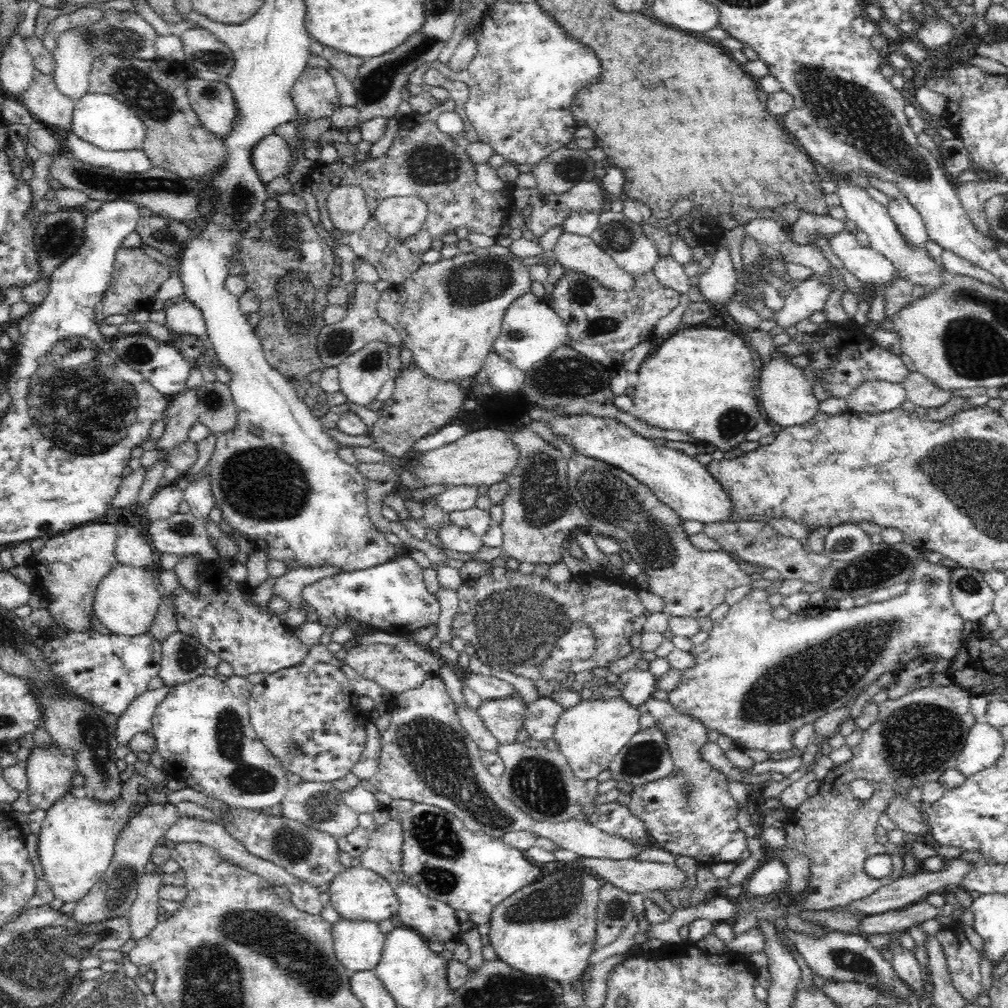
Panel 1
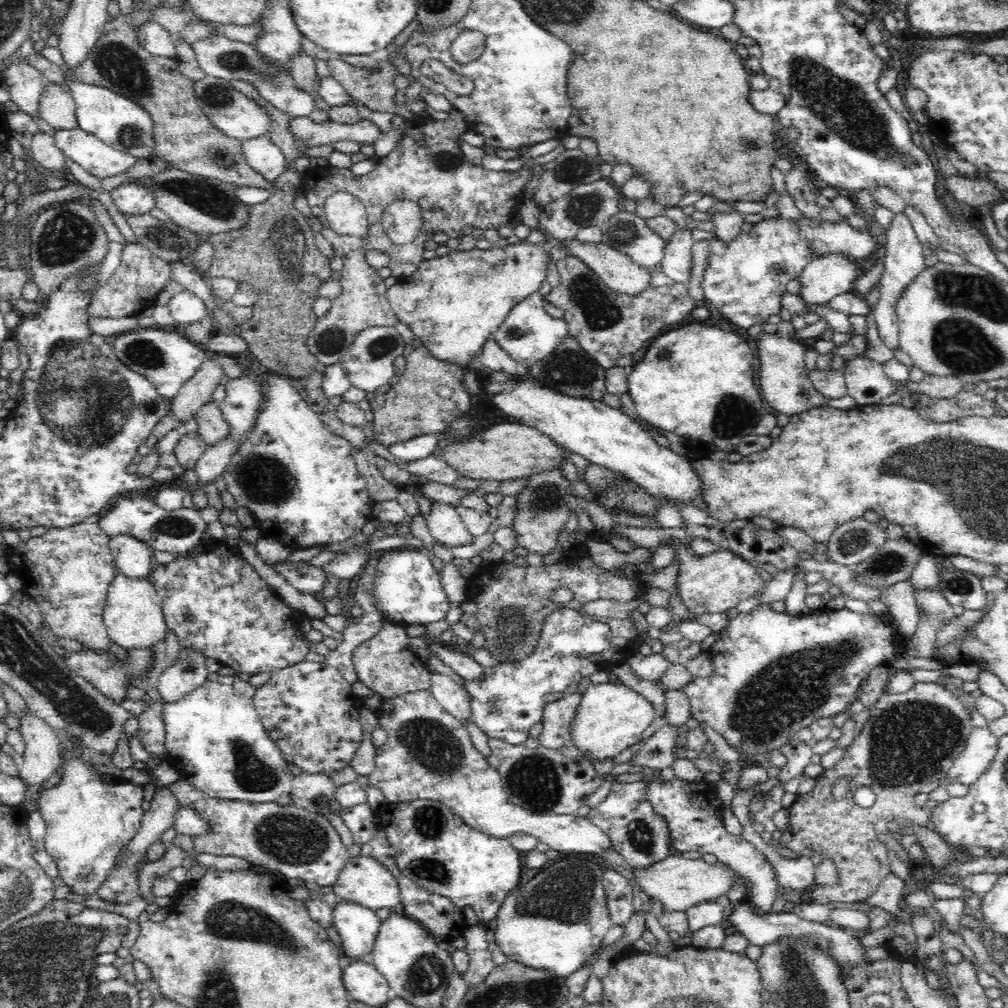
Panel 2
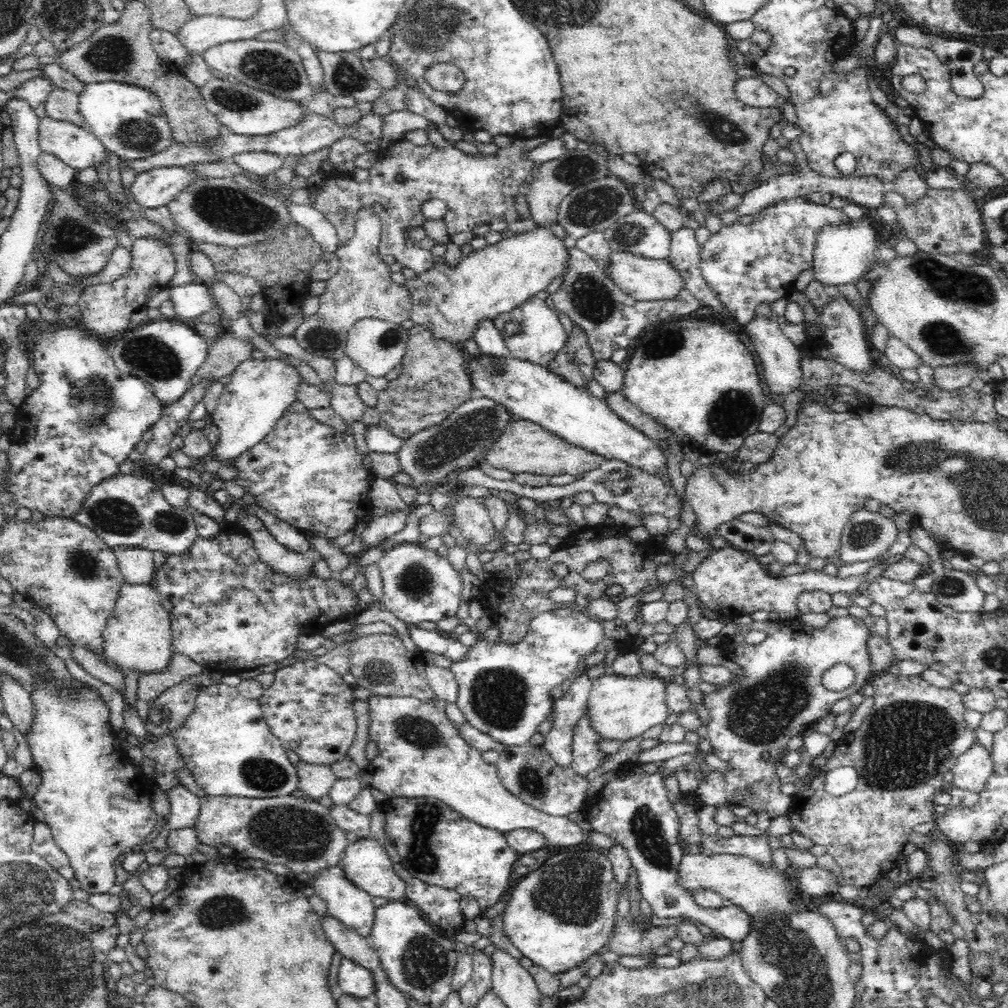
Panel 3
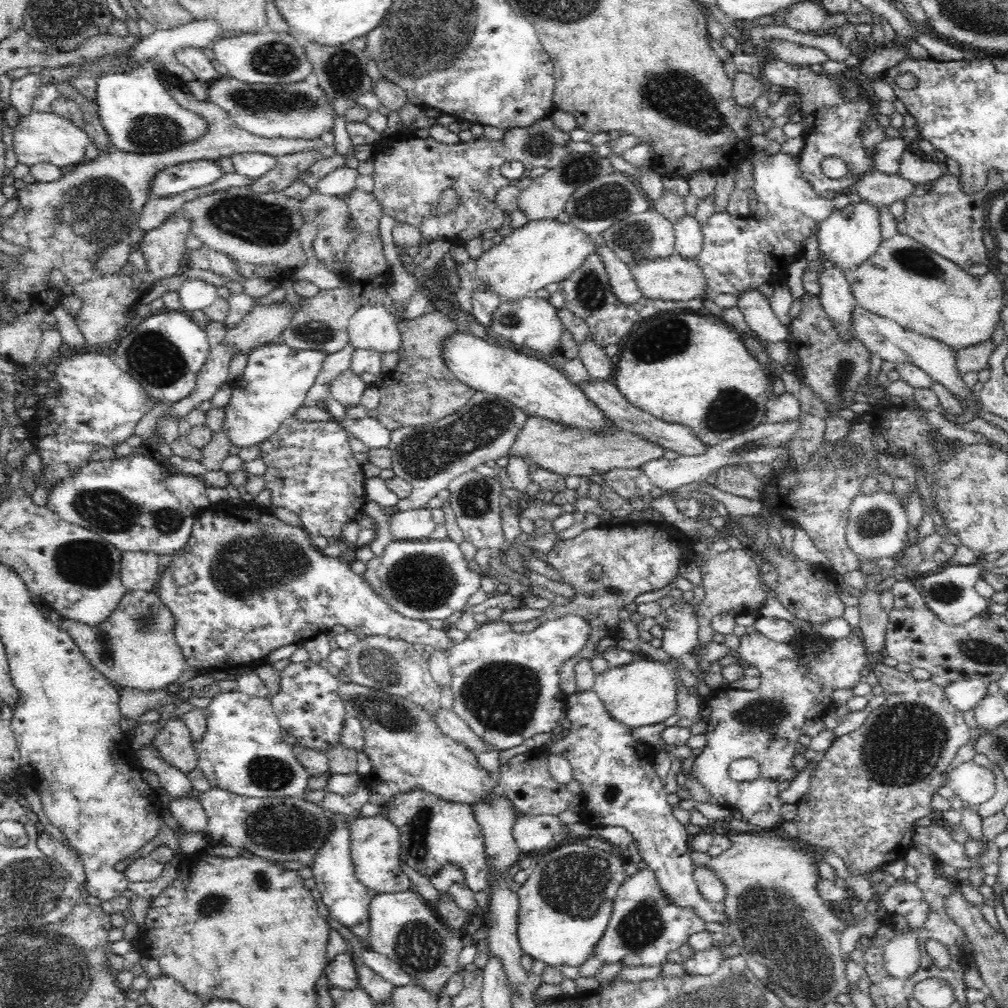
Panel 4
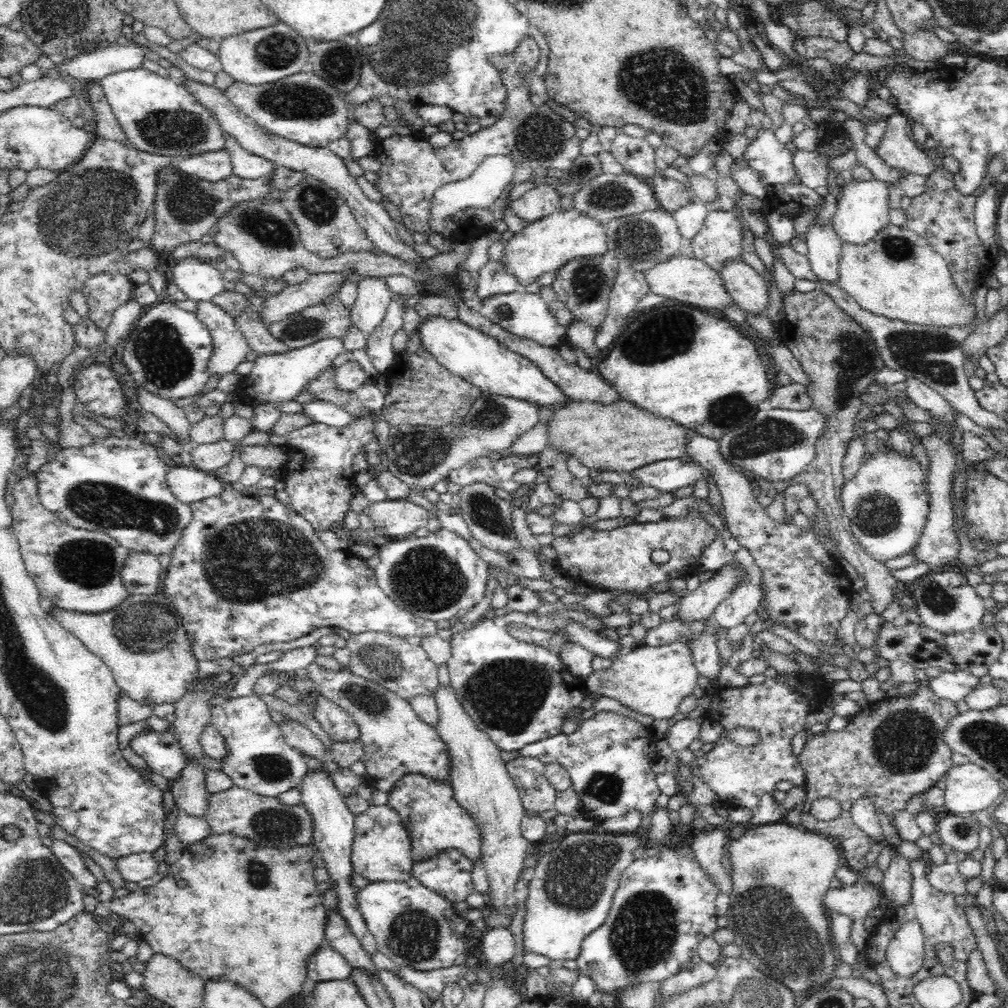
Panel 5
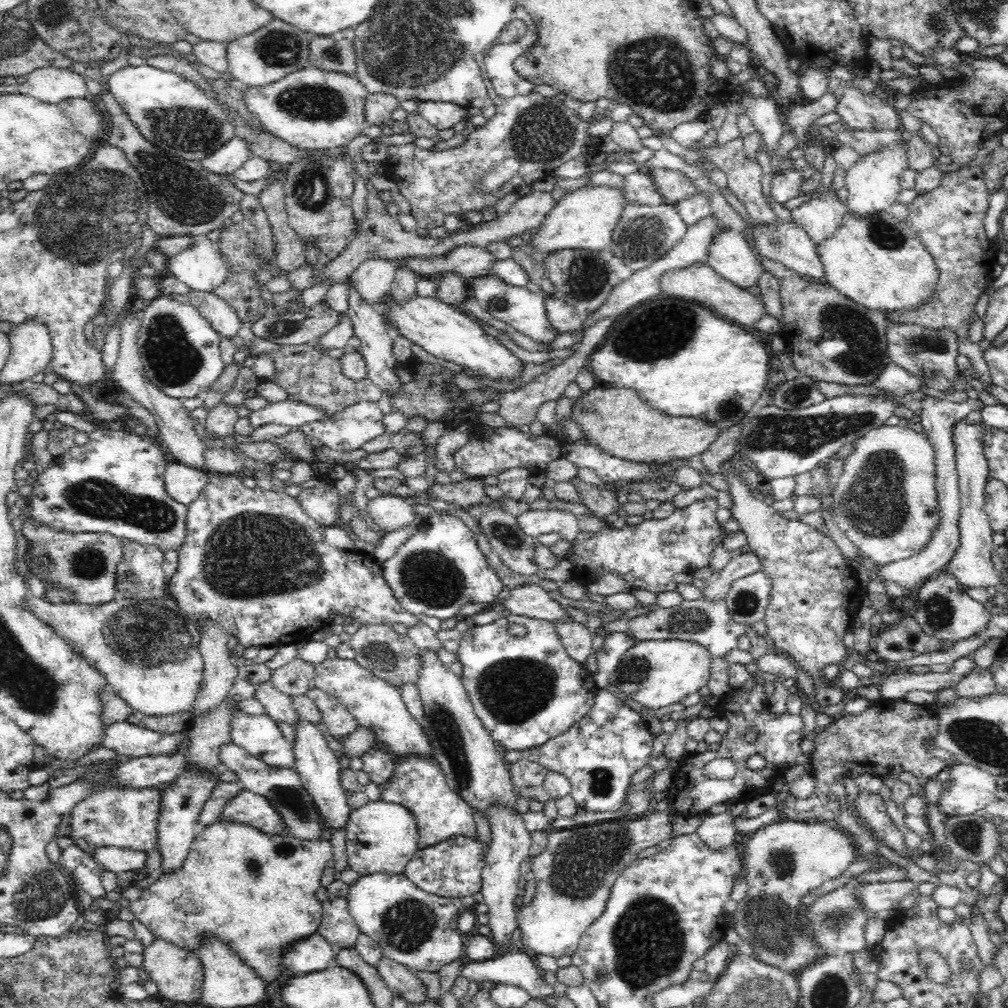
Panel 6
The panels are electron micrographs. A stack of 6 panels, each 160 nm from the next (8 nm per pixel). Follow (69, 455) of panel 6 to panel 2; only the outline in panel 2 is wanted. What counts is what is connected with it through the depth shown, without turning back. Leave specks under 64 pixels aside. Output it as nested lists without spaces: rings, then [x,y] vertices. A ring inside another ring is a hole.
[[[124,494],[115,498],[110,510],[98,514],[95,519],[98,526],[108,534],[110,538],[116,534],[130,534],[134,538],[145,542],[160,552],[185,556],[191,552],[194,546],[201,544],[202,535],[208,524],[202,519],[200,512],[190,508],[179,508],[168,511],[156,505],[156,501],[145,495]]]

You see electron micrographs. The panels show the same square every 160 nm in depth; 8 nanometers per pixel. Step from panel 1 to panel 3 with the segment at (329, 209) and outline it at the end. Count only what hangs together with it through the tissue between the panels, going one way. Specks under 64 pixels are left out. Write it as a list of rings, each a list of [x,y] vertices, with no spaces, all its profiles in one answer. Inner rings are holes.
[[[361,209],[356,219],[354,236],[338,248],[341,264],[338,273],[327,281],[324,294],[319,296],[318,311],[294,329],[294,338],[304,350],[326,358],[346,355],[348,331],[363,318],[374,317],[399,326],[410,319],[410,293],[404,285],[392,280],[390,266],[379,258],[382,228],[379,215],[374,210]]]

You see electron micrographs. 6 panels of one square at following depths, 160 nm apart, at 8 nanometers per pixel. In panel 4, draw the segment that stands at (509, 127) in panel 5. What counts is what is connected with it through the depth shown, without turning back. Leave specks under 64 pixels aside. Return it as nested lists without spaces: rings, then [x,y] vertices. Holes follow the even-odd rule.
[[[549,116],[532,126],[505,131],[502,140],[498,141],[480,136],[470,142],[448,145],[436,141],[433,135],[410,140],[382,139],[373,145],[374,173],[371,176],[375,184],[372,194],[382,211],[396,223],[418,227],[426,241],[460,237],[466,242],[480,237],[486,228],[499,229],[509,218],[495,205],[498,190],[511,184],[500,172],[503,164],[521,162],[525,167],[524,178],[534,168],[550,168],[562,163],[570,154],[567,148],[570,142],[569,133],[559,130]],[[446,189],[454,190],[461,204],[452,213],[436,217],[434,206],[438,206]]]

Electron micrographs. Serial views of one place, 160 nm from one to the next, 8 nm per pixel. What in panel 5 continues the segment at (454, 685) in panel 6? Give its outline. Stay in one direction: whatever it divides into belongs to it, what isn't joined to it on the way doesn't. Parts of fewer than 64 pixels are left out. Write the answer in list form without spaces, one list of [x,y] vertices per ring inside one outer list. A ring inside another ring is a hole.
[[[450,685],[439,686],[438,692],[433,695],[439,712],[439,721],[436,730],[440,739],[446,742],[446,751],[450,751],[450,763],[452,769],[449,772],[449,783],[454,791],[454,798],[458,804],[467,810],[467,813],[474,819],[480,827],[481,832],[481,856],[483,864],[486,865],[486,876],[490,882],[490,889],[486,894],[491,909],[507,910],[506,914],[513,914],[516,903],[519,902],[515,896],[515,886],[522,871],[524,858],[533,847],[523,836],[520,830],[522,818],[524,816],[524,805],[522,804],[518,788],[510,779],[506,770],[506,762],[502,760],[500,750],[493,745],[490,738],[478,729],[472,717],[462,708],[462,703],[458,701],[454,688]]]

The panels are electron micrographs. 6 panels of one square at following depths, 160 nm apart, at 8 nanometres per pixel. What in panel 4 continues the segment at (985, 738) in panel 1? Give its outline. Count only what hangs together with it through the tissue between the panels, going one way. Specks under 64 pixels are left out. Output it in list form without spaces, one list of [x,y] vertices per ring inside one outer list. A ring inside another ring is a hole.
[[[969,761],[952,769],[948,773],[946,784],[963,802],[984,804],[996,792],[994,778],[990,769]]]

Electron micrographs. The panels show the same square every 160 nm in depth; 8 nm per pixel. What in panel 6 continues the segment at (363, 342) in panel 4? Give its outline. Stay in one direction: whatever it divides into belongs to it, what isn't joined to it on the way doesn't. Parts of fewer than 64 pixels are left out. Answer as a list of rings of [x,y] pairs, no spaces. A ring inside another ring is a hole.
[[[375,258],[362,262],[351,278],[352,288],[364,304],[377,307],[392,287],[397,266],[389,259]]]

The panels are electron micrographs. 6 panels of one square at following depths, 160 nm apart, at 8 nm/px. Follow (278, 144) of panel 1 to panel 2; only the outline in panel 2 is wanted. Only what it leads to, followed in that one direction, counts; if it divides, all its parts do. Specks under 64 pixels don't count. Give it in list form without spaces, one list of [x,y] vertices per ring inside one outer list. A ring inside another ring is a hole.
[[[268,135],[260,136],[246,140],[242,144],[242,153],[246,163],[257,173],[260,174],[267,182],[273,183],[276,179],[285,172],[287,164],[283,151],[273,144]]]

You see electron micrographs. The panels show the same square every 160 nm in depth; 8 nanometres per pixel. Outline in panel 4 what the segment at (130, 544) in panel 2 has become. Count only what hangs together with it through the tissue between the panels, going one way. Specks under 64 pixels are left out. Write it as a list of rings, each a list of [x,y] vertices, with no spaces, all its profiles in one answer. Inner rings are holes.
[[[124,552],[121,562],[121,581],[128,591],[154,590],[162,567],[158,565],[158,555],[148,552]]]

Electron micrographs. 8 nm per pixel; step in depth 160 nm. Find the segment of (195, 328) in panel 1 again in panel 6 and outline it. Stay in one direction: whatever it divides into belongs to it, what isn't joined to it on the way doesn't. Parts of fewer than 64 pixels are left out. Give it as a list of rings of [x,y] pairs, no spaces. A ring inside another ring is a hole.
[[[194,236],[194,244],[170,257],[166,267],[166,272],[172,277],[186,283],[190,289],[204,293],[210,293],[224,284],[229,274],[218,241],[208,237]]]

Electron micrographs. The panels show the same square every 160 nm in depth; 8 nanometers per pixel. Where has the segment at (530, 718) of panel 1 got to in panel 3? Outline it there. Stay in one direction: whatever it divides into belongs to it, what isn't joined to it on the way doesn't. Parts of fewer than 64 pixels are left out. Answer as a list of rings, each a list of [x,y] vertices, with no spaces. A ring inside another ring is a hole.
[[[580,674],[564,696],[558,700],[554,700],[552,714],[550,714],[550,720],[553,721],[553,726],[551,731],[545,734],[546,740],[542,747],[554,759],[554,763],[558,763],[558,766],[571,766],[573,762],[572,742],[574,729],[580,717],[586,712],[592,686],[593,681],[588,677],[588,674]]]

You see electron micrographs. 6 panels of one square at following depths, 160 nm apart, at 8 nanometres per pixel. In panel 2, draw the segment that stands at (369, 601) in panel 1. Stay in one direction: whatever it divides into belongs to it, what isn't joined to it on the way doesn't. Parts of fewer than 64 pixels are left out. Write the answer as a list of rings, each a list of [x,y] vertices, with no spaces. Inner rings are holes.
[[[404,547],[383,552],[368,592],[372,605],[382,617],[385,615],[404,628],[445,620],[451,607],[442,587],[440,571],[434,568],[428,553],[418,548]],[[276,561],[273,568],[301,593],[307,592],[315,596],[316,592],[321,592],[328,583],[326,575],[320,571],[319,566],[310,565],[309,561]]]

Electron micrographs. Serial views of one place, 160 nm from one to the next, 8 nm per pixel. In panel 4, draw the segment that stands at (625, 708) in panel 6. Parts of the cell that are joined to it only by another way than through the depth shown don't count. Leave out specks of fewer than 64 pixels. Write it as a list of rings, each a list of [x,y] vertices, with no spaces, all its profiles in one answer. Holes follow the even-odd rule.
[[[592,690],[576,692],[567,698],[566,716],[571,721],[568,735],[546,747],[546,753],[564,756],[573,768],[573,779],[581,784],[581,799],[577,804],[582,823],[590,827],[620,826],[627,830],[638,844],[639,854],[650,872],[654,873],[656,886],[663,891],[670,904],[692,909],[706,921],[720,922],[727,927],[727,916],[714,911],[699,892],[694,880],[689,846],[690,835],[674,815],[664,791],[664,782],[655,771],[653,763],[638,754],[642,741],[632,734],[632,728],[623,725],[606,712],[600,697]]]

